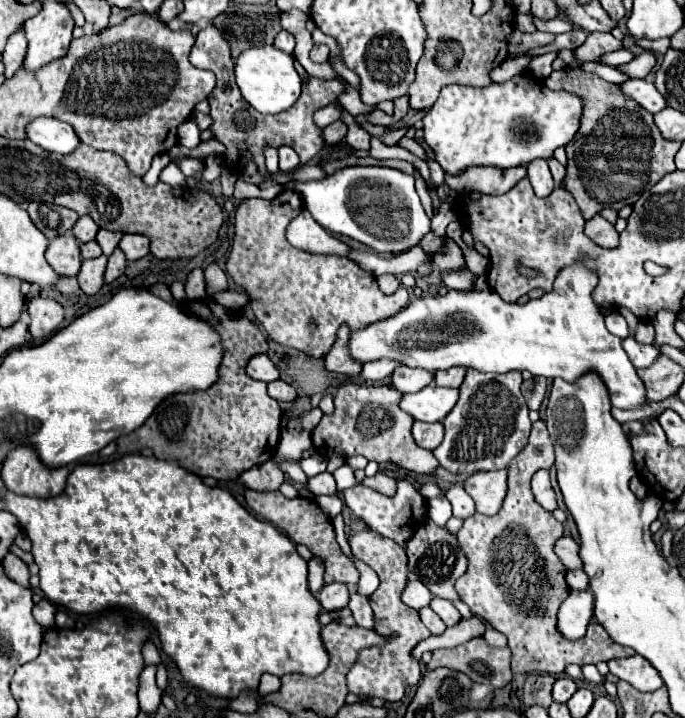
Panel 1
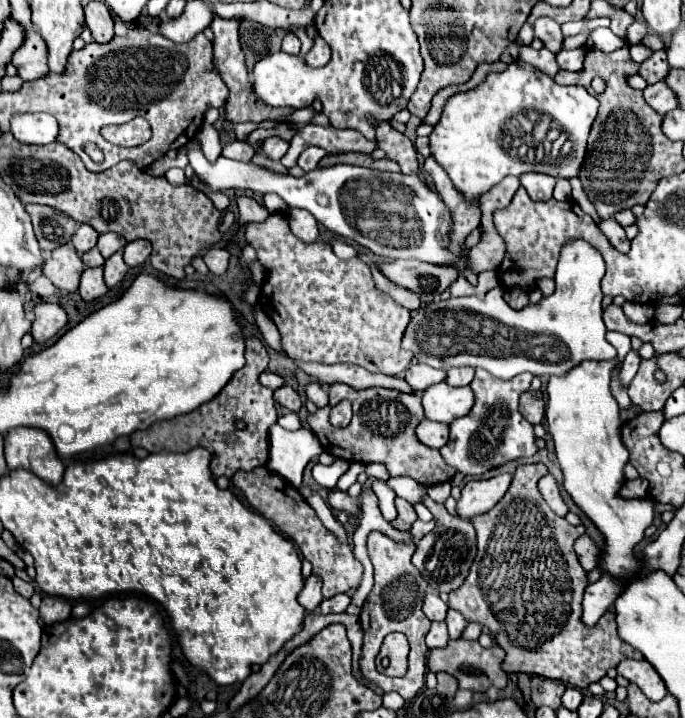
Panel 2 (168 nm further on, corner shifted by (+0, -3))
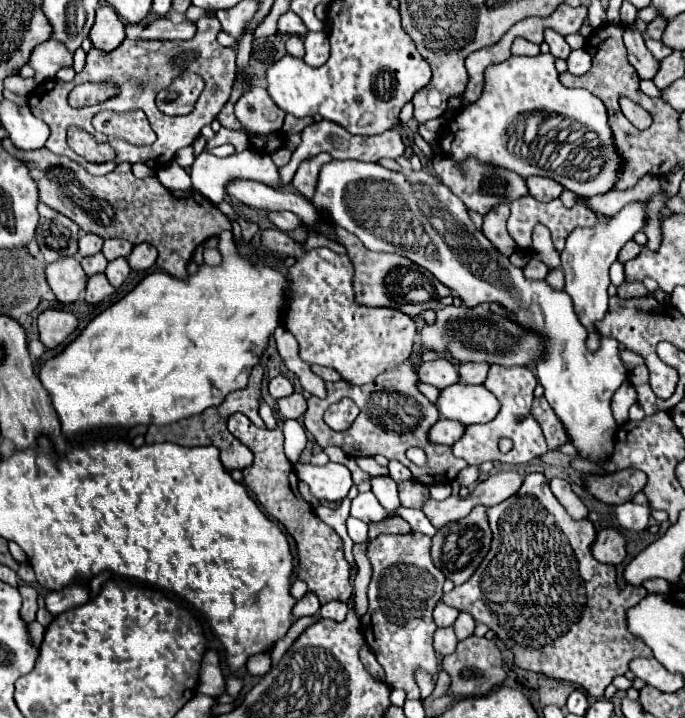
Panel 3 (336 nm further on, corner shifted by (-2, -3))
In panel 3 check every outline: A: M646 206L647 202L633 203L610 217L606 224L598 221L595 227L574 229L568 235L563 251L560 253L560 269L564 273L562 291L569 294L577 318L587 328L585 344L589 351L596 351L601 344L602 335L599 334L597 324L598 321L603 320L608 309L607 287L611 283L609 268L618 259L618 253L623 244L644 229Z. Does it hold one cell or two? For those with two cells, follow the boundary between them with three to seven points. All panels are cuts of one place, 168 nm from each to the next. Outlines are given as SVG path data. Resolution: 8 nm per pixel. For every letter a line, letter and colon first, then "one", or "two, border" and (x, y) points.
A: one

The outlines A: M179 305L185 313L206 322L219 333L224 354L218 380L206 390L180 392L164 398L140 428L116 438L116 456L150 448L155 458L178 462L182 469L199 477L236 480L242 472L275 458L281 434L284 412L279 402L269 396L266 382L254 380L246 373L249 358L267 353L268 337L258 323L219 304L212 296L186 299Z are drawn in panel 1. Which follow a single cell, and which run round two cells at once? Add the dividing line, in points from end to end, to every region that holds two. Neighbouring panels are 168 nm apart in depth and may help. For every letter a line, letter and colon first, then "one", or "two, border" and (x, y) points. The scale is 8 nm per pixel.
A: one

